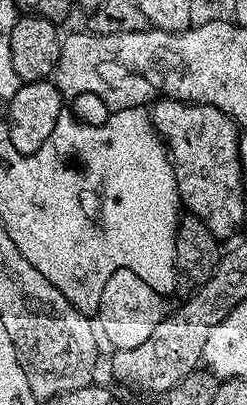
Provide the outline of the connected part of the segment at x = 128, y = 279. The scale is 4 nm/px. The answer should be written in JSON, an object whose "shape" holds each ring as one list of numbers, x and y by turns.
{"shape":[[112,272,112,276,108,276,108,284,104,284,104,292,100,292,100,304,96,311,96,322,100,327,101,337,105,341,107,338,114,350,131,350,144,344,144,340,152,336,156,324,160,324,160,320,166,317,166,302,164,295,156,292,152,284,144,284,144,280,136,276,136,272]]}

